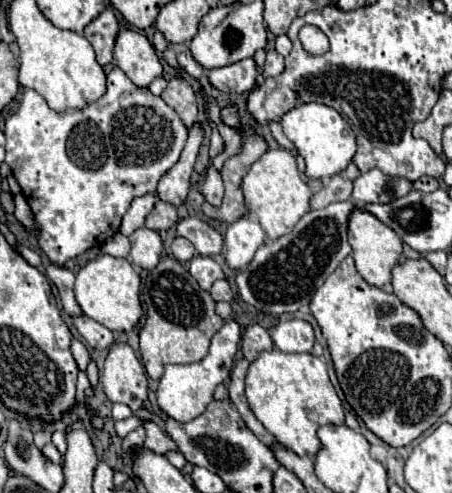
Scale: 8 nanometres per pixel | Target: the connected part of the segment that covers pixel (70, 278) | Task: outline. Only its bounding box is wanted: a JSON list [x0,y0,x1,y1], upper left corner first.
[45,264,81,316]

